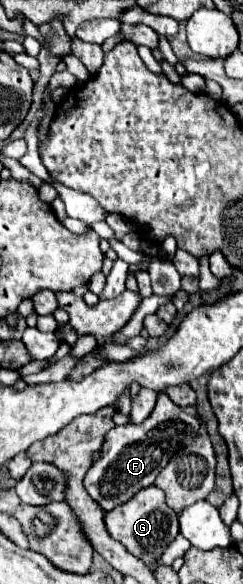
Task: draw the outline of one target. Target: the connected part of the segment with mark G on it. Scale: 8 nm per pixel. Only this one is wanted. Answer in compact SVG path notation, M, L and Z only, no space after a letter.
M154 485L146 487L146 489L140 489L132 499L128 499L120 507L108 511L104 521L106 521L108 533L116 541L120 541L132 555L136 555L140 561L144 561L146 565L156 563L160 559L160 555L164 553L164 549L178 535L176 513L166 505L164 491L160 491Z

